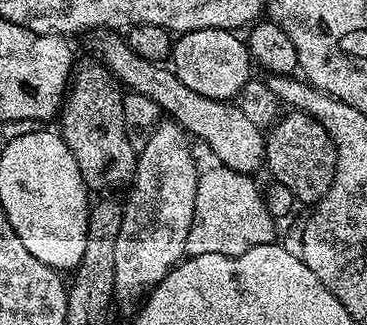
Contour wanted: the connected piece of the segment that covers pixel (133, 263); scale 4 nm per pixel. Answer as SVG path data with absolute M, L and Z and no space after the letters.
M162 121L158 123L155 133L151 133L151 141L139 152L137 168L129 188L129 200L125 199L122 213L122 225L119 237L115 242L115 281L113 298L116 306L136 308L145 296L153 290L172 267L176 267L186 258L187 233L191 233L191 225L195 217L195 193L197 192L197 176L199 166L189 152L190 136L178 123Z

